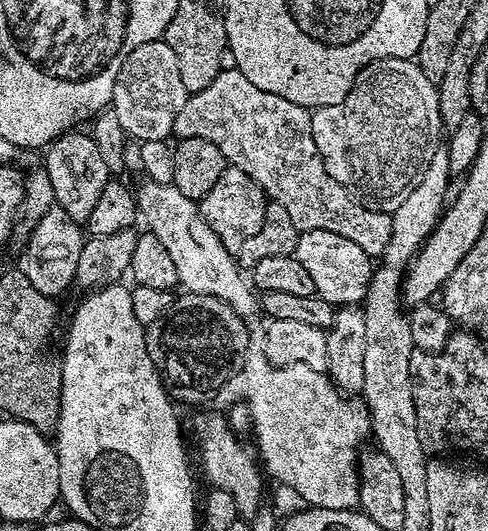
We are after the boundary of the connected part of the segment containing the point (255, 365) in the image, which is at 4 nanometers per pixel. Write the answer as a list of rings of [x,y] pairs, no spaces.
[[[257,353],[245,359],[240,379],[258,440],[257,457],[265,473],[267,470],[283,486],[310,486],[313,505],[320,508],[355,509],[359,505],[362,441],[372,434],[369,409],[361,401],[349,402],[329,374],[304,364],[274,366],[265,353]]]

